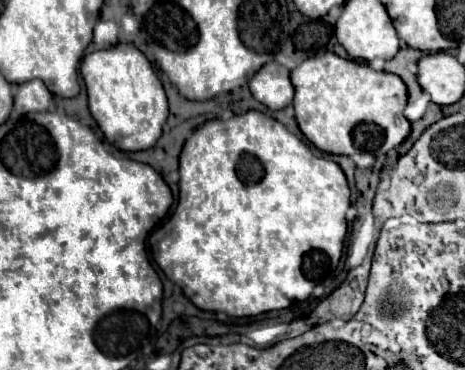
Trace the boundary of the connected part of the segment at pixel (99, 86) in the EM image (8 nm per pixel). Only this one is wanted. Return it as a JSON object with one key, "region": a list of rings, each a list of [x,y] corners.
{"region":[[[117,44],[109,50],[97,50],[93,54],[87,54],[81,62],[81,76],[87,86],[87,96],[89,96],[89,110],[93,118],[97,120],[101,132],[119,150],[125,152],[137,152],[137,150],[147,150],[151,148],[163,130],[163,124],[167,120],[167,96],[165,90],[155,76],[149,60],[143,56],[141,50],[137,50],[133,44]]]}

